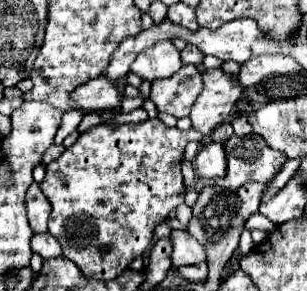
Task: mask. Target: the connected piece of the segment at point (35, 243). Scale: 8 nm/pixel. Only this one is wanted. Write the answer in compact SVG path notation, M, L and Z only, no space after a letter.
M50 233L34 235L34 237L32 237L32 251L36 251L38 255L42 255L44 259L62 255L62 247L58 245L58 241L56 241Z

